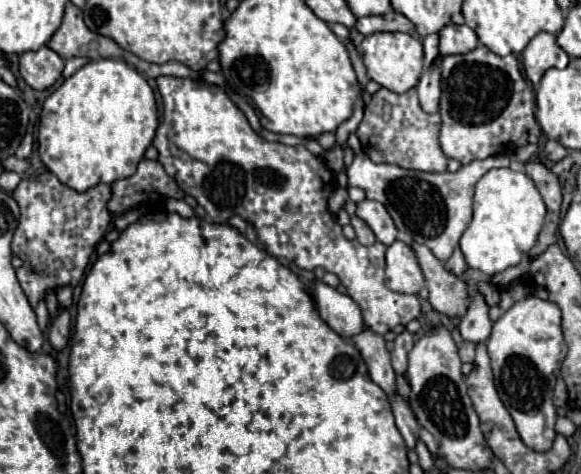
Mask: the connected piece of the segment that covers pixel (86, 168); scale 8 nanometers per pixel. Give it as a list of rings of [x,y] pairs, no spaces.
[[[120,59],[90,61],[44,101],[38,155],[64,185],[82,193],[82,189],[92,189],[98,183],[132,177],[156,135],[156,127],[158,109],[146,79]]]

